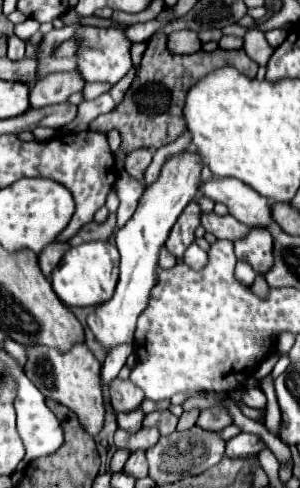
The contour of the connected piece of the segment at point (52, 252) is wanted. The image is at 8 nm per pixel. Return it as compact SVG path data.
M55 241L55 243L51 243L51 245L47 245L43 251L41 251L41 255L39 255L39 265L41 265L41 271L43 271L43 275L45 277L49 277L51 275L51 271L57 267L57 263L63 259L63 255L65 255L65 251L69 249L69 243L65 243L65 241Z

